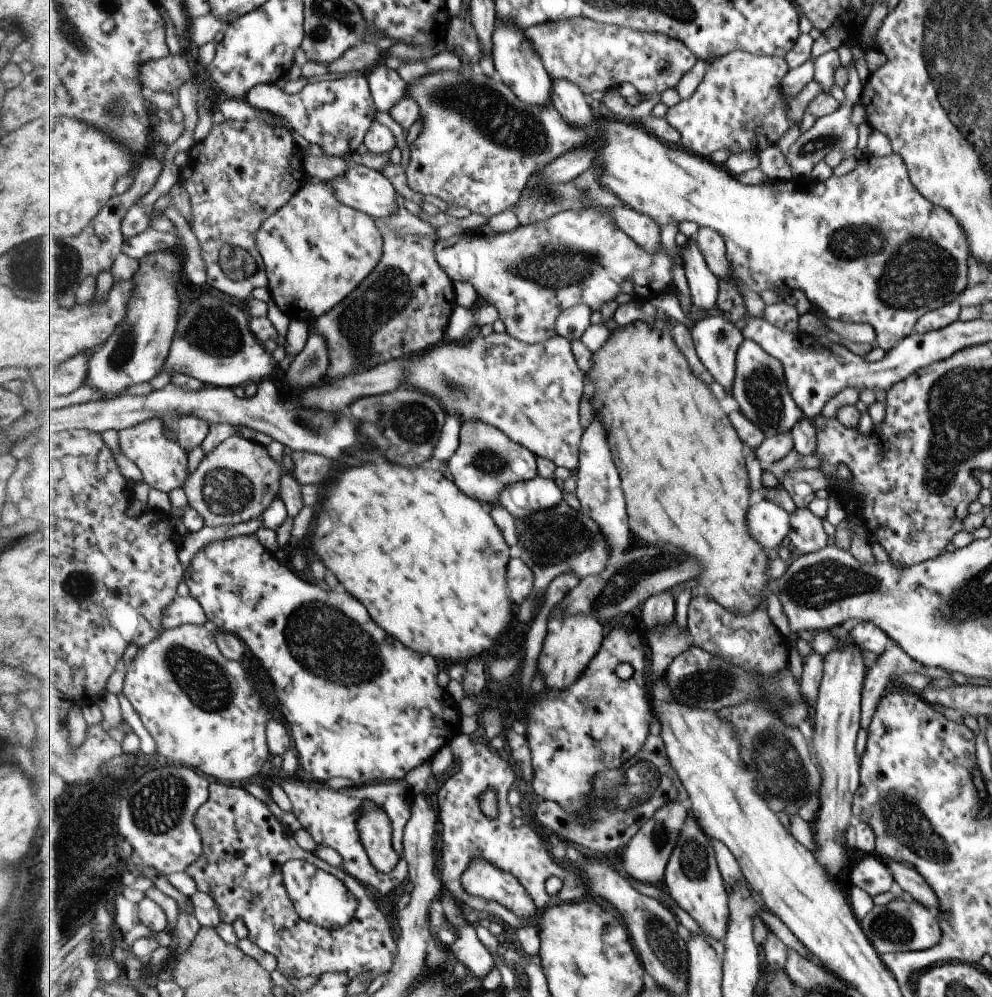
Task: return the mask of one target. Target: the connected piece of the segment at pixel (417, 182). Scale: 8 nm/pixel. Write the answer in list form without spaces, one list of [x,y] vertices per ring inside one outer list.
[[[446,69],[437,71],[436,73],[429,73],[414,80],[409,84],[409,96],[412,100],[420,106],[421,116],[423,121],[422,131],[417,137],[417,140],[409,146],[410,160],[406,168],[406,175],[408,176],[408,185],[417,192],[417,194],[431,195],[443,199],[449,206],[463,206],[471,210],[473,213],[483,214],[488,219],[509,210],[521,200],[523,192],[529,185],[530,178],[538,171],[542,171],[547,165],[550,165],[554,160],[563,156],[565,153],[571,152],[575,149],[591,146],[594,143],[600,143],[598,155],[594,160],[594,166],[597,169],[602,169],[600,174],[601,186],[609,189],[617,198],[623,202],[629,209],[636,210],[638,213],[649,215],[654,218],[659,226],[664,227],[671,223],[683,222],[683,220],[693,221],[700,227],[711,227],[717,230],[719,234],[723,235],[727,247],[727,258],[732,264],[732,273],[730,277],[719,275],[720,287],[718,290],[716,308],[723,312],[722,316],[729,322],[735,324],[737,320],[745,318],[749,315],[748,308],[746,307],[745,299],[743,298],[740,285],[749,287],[752,291],[761,294],[765,290],[773,290],[779,295],[790,292],[792,290],[801,290],[808,299],[808,302],[815,312],[822,313],[823,316],[831,318],[831,320],[842,320],[843,322],[865,322],[873,328],[875,333],[875,340],[877,346],[881,350],[889,350],[893,348],[903,337],[910,335],[918,318],[930,311],[939,308],[941,305],[950,303],[957,298],[958,294],[967,287],[966,272],[969,262],[968,244],[964,241],[964,234],[956,221],[956,218],[943,207],[934,205],[929,202],[919,191],[911,184],[908,179],[906,166],[903,164],[900,156],[891,153],[886,157],[873,157],[865,154],[857,160],[853,170],[841,176],[831,175],[827,180],[815,181],[808,176],[796,176],[795,178],[786,181],[769,181],[761,183],[760,185],[745,185],[737,180],[725,165],[715,163],[711,159],[700,157],[693,154],[685,148],[673,148],[666,142],[663,142],[658,136],[655,136],[651,131],[643,128],[641,125],[633,124],[623,120],[602,120],[596,118],[593,124],[588,127],[581,128],[571,125],[563,118],[563,115],[557,110],[553,103],[546,105],[532,105],[524,100],[521,100],[515,91],[507,86],[501,78],[491,78],[478,70],[463,70],[458,72],[457,69]]]

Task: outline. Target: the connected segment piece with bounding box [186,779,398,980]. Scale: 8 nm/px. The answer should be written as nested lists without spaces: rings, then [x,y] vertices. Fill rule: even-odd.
[[[211,779],[210,800],[198,810],[194,818],[199,834],[202,836],[204,851],[201,857],[194,862],[186,871],[193,877],[198,892],[211,895],[219,905],[220,915],[223,922],[233,924],[235,920],[242,919],[248,929],[248,939],[257,943],[264,951],[270,952],[277,957],[278,970],[290,978],[301,976],[331,974],[334,972],[347,973],[351,978],[361,978],[362,975],[370,974],[372,980],[388,972],[394,965],[398,956],[397,944],[389,926],[389,920],[381,912],[381,908],[375,904],[375,900],[369,896],[365,885],[344,867],[336,867],[319,858],[316,853],[305,850],[298,842],[295,833],[281,824],[273,812],[265,806],[262,799],[258,799],[251,792],[247,792],[240,784],[224,783]],[[291,859],[301,859],[310,862],[320,869],[332,873],[340,878],[349,891],[360,902],[353,920],[343,928],[329,930],[301,919],[290,899],[282,873],[283,865]]]

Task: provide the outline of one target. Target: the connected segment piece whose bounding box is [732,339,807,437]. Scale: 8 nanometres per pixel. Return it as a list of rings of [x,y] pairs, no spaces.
[[[745,339],[739,347],[732,396],[739,404],[739,410],[767,437],[789,433],[799,422],[807,420],[806,414],[791,396],[782,362],[772,357],[758,342],[751,339]]]

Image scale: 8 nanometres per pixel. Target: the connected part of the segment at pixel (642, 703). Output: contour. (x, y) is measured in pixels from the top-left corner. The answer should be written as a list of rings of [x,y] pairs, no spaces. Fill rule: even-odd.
[[[613,629],[605,637],[602,649],[591,661],[590,666],[572,687],[561,692],[545,688],[544,695],[540,695],[545,696],[545,700],[534,701],[533,695],[525,704],[525,722],[528,724],[526,737],[532,750],[534,764],[532,786],[542,800],[558,802],[571,813],[581,813],[586,810],[590,801],[594,780],[598,774],[621,768],[644,749],[646,740],[650,737],[649,726],[655,717],[649,694],[651,662],[649,646],[639,635]],[[623,662],[627,662],[633,668],[632,676],[626,680],[621,680],[615,672],[617,666]]]

